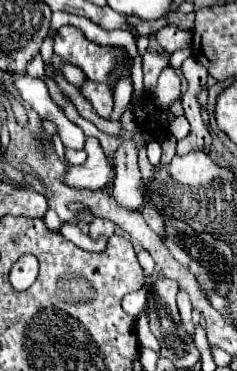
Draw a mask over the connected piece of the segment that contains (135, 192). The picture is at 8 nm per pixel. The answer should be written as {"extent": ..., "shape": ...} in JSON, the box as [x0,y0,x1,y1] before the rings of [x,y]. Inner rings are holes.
{"extent":[113,107,143,211],"shape":[[[125,107],[121,119],[121,145],[113,153],[113,165],[117,171],[115,183],[113,183],[113,195],[115,199],[129,209],[141,211],[143,207],[143,195],[141,195],[141,173],[137,167],[137,147],[133,141],[133,133],[137,131],[137,121],[133,119],[133,111]]]}

